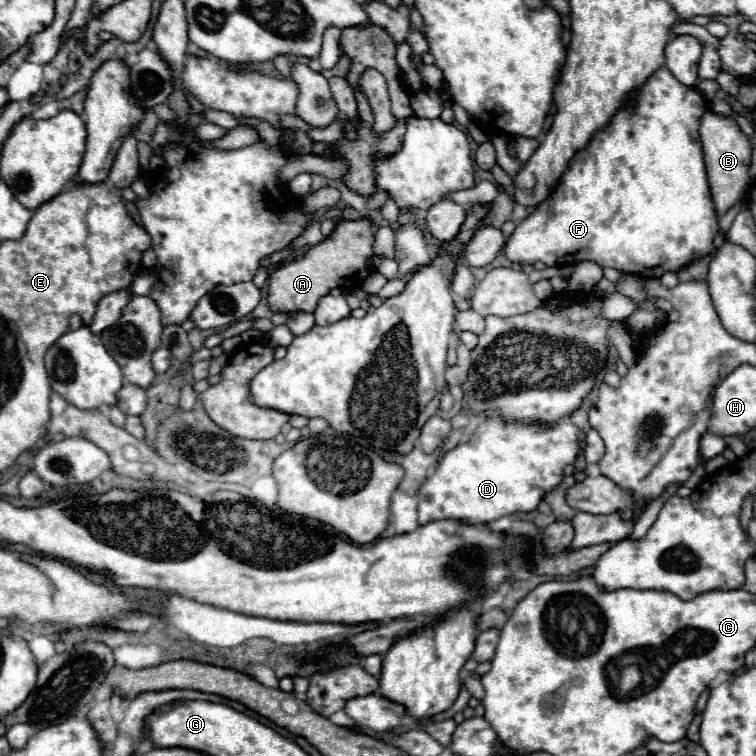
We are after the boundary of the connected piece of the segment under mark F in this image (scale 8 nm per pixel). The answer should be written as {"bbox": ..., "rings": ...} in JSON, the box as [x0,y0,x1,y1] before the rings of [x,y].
{"bbox":[505,68,719,278],"rings":[[[659,68],[641,88],[639,96],[635,96],[633,110],[621,110],[605,130],[595,134],[589,146],[575,154],[557,190],[527,220],[517,224],[505,242],[505,258],[517,264],[543,262],[545,266],[575,266],[591,260],[601,268],[615,268],[643,278],[661,278],[665,272],[679,272],[679,268],[695,258],[707,256],[719,224],[697,132],[705,108],[705,100],[697,88],[683,86],[667,68]]]}

